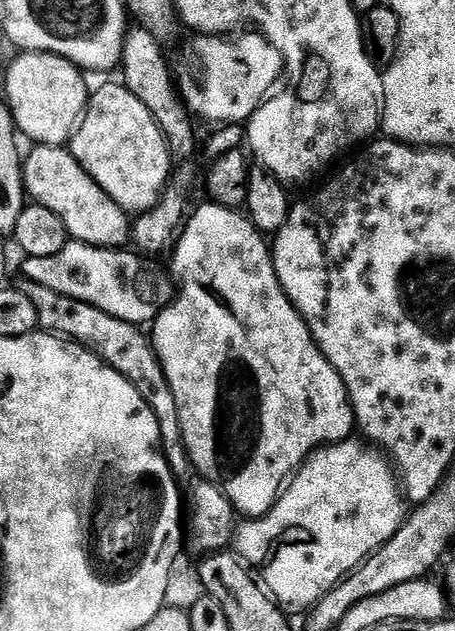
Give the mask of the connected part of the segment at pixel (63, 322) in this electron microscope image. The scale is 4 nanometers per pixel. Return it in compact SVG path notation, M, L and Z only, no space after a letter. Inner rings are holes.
M23 278L21 282L21 291L28 297L28 301L32 301L32 305L36 305L38 326L43 332L53 333L75 343L81 343L83 347L99 355L110 367L116 368L129 383L133 383L138 392L146 396L160 425L164 460L175 476L181 480L185 481L189 475L193 476L195 474L194 465L190 461L188 449L182 444L182 426L178 416L176 397L170 391L170 382L166 379L162 362L158 360L158 353L154 349L153 342L148 338L147 332L141 326L134 326L130 323L114 331L110 323L115 323L116 317L101 312L100 309L90 304L81 303L73 300L72 297L62 296L60 293L53 292L52 289L44 288L36 281Z

